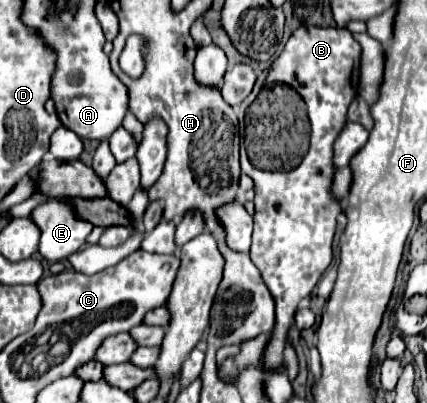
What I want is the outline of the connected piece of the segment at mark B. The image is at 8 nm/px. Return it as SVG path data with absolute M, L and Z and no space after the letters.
M301 26L297 28L281 56L271 64L271 70L267 74L267 80L277 80L285 84L293 84L297 92L301 92L307 114L311 122L311 144L303 156L277 156L277 150L273 150L271 164L255 164L245 149L240 152L240 166L245 174L249 174L255 182L255 228L253 228L253 242L251 242L251 260L261 270L261 276L269 288L269 292L275 298L277 306L277 322L273 328L273 338L269 342L267 354L265 354L265 368L275 370L281 364L283 346L287 340L287 330L291 326L293 314L303 298L311 294L317 280L321 278L323 270L331 264L331 244L337 228L337 216L343 214L343 202L333 196L333 144L343 130L347 122L347 110L357 94L359 84L359 68L361 68L361 46L353 38L353 34L345 28L317 28L317 26Z

